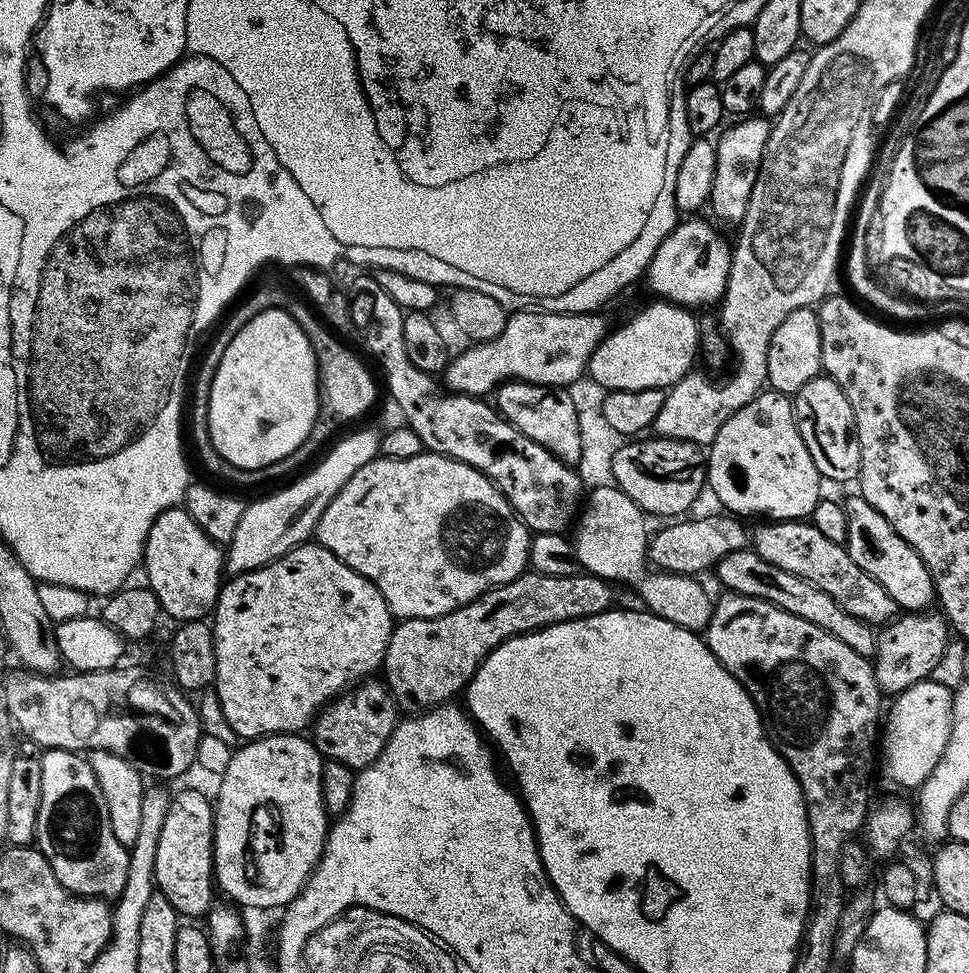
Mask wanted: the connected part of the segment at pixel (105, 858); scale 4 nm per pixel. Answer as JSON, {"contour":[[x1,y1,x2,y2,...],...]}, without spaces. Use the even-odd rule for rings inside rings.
{"contour":[[66,748,47,749,41,755,40,761,42,806,38,806,35,847,50,862,58,882,62,882,62,886,66,886,77,896,119,897,122,886,126,886,129,849,122,842,118,842,118,838,114,838,114,829,110,826,110,810,106,810,106,798,102,798,102,786,98,786,94,770,83,755]]}

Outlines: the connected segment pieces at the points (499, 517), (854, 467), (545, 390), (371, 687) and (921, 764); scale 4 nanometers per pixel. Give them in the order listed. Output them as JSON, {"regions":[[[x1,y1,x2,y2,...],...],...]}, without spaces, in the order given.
{"regions":[[[427,450,419,452,414,458,386,458,380,456,366,462,366,466,362,466,362,470,355,472,346,482,346,486,342,486,342,490,338,490,338,494,330,502,330,506,326,506,314,536,323,548,333,552,342,562,346,562,346,566,350,566,350,570,354,570,358,574,362,574,362,578,374,582,374,586,378,586,382,598,386,598,388,609,392,611,393,617,400,620,434,618,446,614,450,610,478,598,482,593,490,591,491,588,496,588,500,584,518,578,529,567,530,530,517,516,508,499,496,489,495,484,468,464,449,456,439,456,437,452]],[[827,374,815,376,802,386,802,390,795,392,794,411,798,434,802,442,806,442,806,450,810,450,810,458,814,458,814,466,821,477,825,481,837,480,840,484,855,481,860,475,860,447,854,410,846,394,842,394,842,386]],[[505,381,495,391,497,411,520,432,544,449,550,450,564,464,576,466,582,454,578,413,569,389,557,385]],[[365,678,328,701,316,715,310,739,325,761,337,760,353,770,370,766,382,754,398,723,398,705,387,683,380,678]],[[929,678,900,693,889,708,887,705,882,720,882,748,884,744,884,772,890,783,916,790,930,778,950,742,953,695,953,689]]]}

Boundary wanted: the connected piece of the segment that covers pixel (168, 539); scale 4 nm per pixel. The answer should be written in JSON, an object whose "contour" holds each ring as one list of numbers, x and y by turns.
{"contour":[[177,506,158,514,154,526,150,526,150,534,144,543,142,572,143,568,148,575,147,587,158,598,165,617,173,616,176,622,203,620,216,607,226,576,226,552,208,537,194,518,190,518,184,507]]}

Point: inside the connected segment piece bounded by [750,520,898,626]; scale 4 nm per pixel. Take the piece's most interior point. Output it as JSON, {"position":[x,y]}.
{"position":[796,546]}

